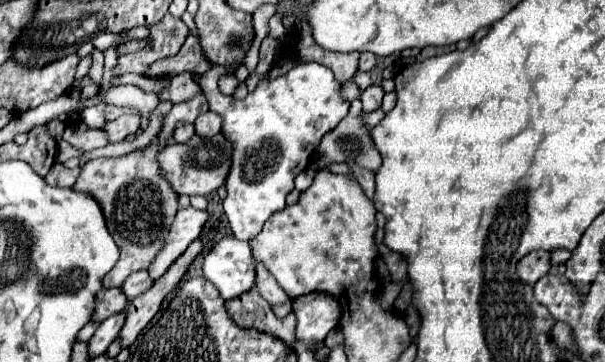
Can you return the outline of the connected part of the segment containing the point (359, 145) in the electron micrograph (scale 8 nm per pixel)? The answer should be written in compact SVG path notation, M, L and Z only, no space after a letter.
M353 100L349 114L323 136L317 148L319 168L327 168L335 162L343 162L343 164L357 164L371 172L379 170L381 154L369 134L363 114L365 112L361 108L361 102Z

